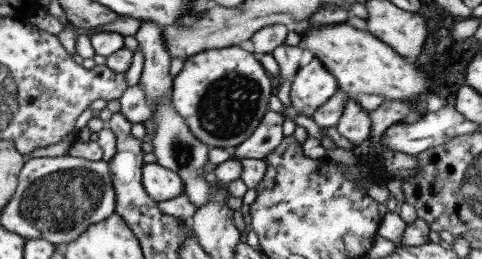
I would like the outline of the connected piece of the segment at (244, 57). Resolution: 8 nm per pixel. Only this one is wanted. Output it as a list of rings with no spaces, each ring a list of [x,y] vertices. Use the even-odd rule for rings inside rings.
[[[238,45],[204,50],[185,58],[180,71],[171,79],[170,95],[176,114],[186,122],[194,138],[211,148],[226,148],[238,146],[250,137],[268,110],[272,87],[258,56],[248,46]]]

